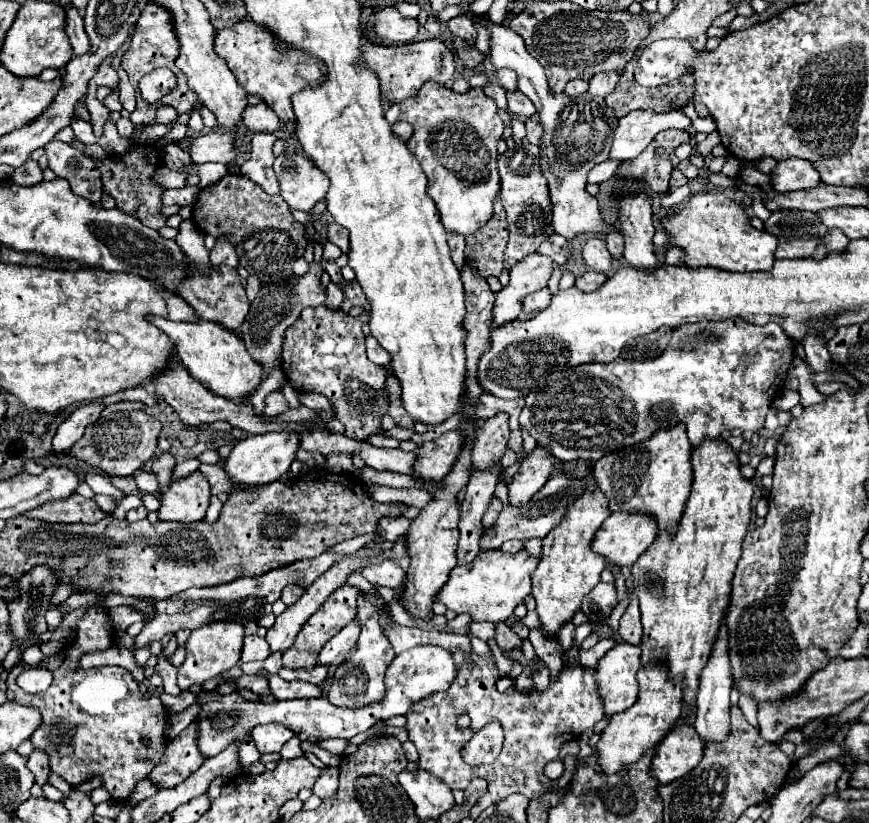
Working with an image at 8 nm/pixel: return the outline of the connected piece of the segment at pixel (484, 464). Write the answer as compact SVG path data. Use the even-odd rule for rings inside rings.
M498 414L480 424L476 442L472 446L472 466L478 470L488 470L498 464L508 446L508 414Z

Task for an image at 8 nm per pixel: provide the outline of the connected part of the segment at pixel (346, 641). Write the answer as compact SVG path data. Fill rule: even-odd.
M352 620L350 624L346 624L346 628L342 628L334 638L328 640L326 648L322 648L322 656L318 658L318 664L330 664L330 666L342 664L346 654L354 648L358 640L360 628L362 624L358 620Z

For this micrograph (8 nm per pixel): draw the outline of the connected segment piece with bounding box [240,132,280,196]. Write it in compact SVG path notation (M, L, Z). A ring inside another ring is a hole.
M256 132L252 138L252 156L246 164L242 164L242 176L254 180L262 190L270 196L280 194L280 184L278 178L272 170L274 154L272 154L272 144L276 142L274 134L262 134Z

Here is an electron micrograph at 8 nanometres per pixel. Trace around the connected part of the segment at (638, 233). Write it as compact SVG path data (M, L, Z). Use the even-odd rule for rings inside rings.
M646 196L624 198L620 202L620 232L626 240L624 258L632 266L640 266L642 270L656 268L656 254L654 254L654 224L652 224L652 210L650 200Z

